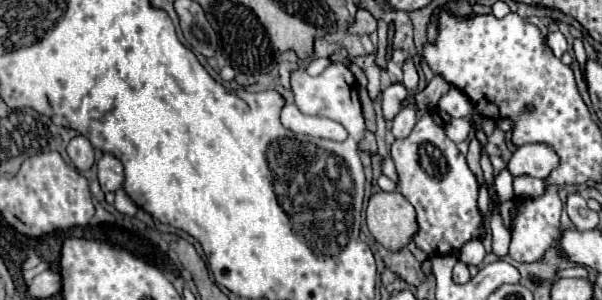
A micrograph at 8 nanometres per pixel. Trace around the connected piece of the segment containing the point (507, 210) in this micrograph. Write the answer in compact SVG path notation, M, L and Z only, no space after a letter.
M513 199L499 203L497 213L501 215L501 219L503 219L503 223L505 223L505 227L507 227L507 229L509 229L509 227L513 227Z

